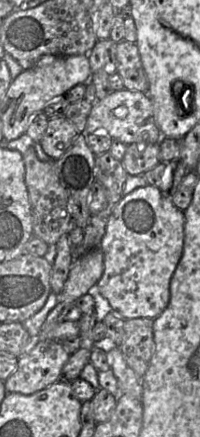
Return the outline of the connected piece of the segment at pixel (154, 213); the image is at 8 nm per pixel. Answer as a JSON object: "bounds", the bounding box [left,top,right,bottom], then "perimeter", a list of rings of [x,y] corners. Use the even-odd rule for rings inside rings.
{"bounds":[96,185,184,319],"perimeter":[[[147,185],[123,196],[109,216],[100,243],[104,272],[96,290],[123,319],[157,318],[170,300],[170,281],[184,249],[184,212],[155,186]]]}

